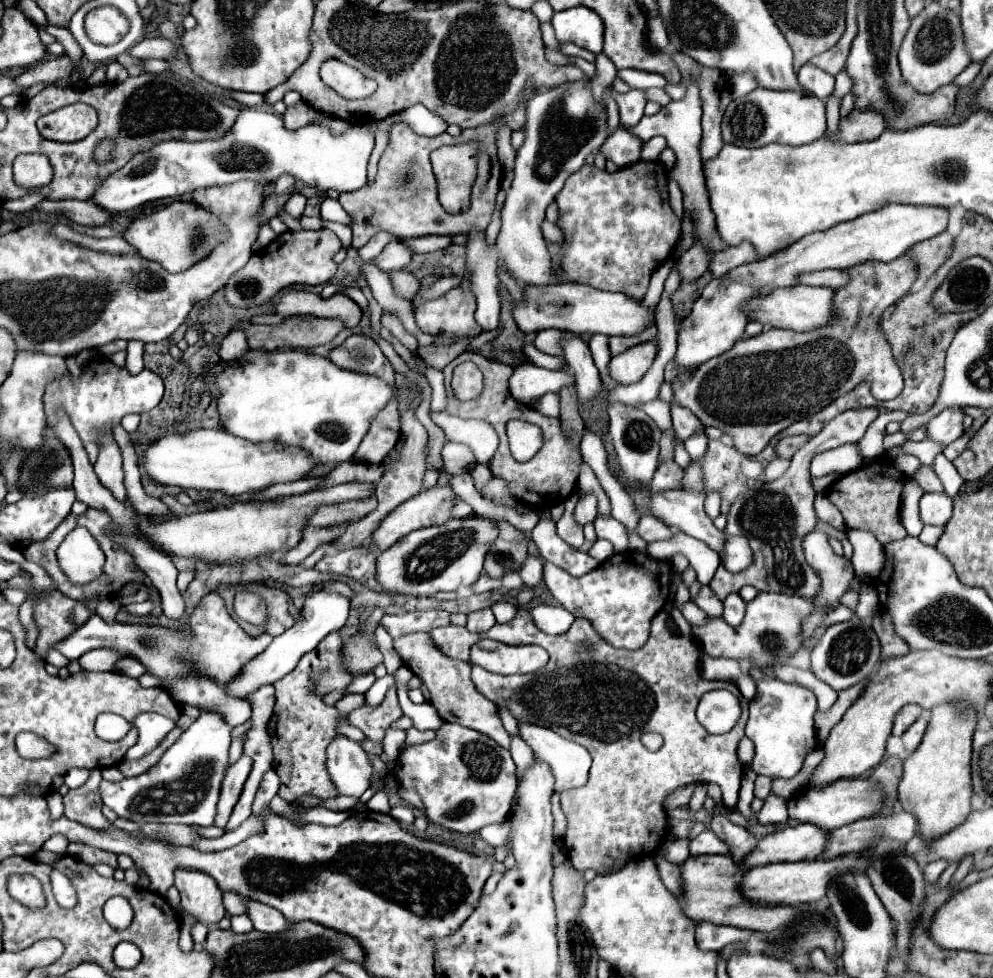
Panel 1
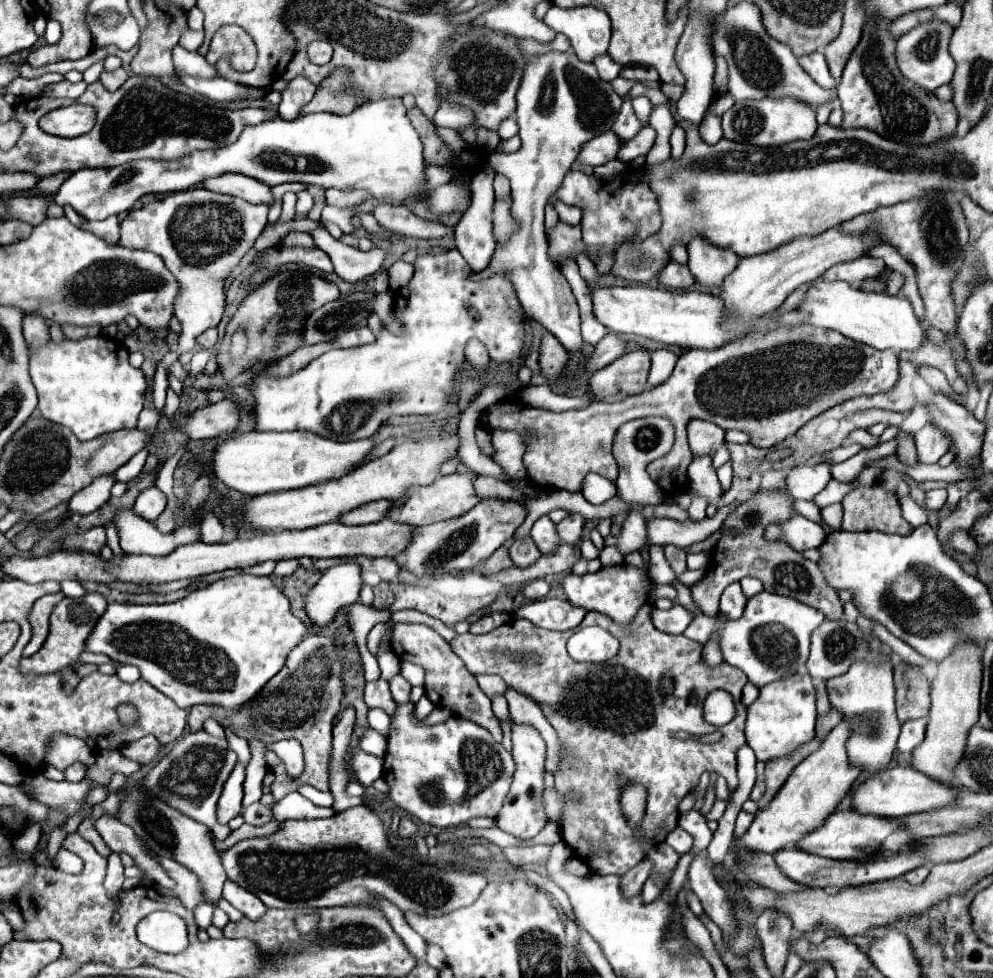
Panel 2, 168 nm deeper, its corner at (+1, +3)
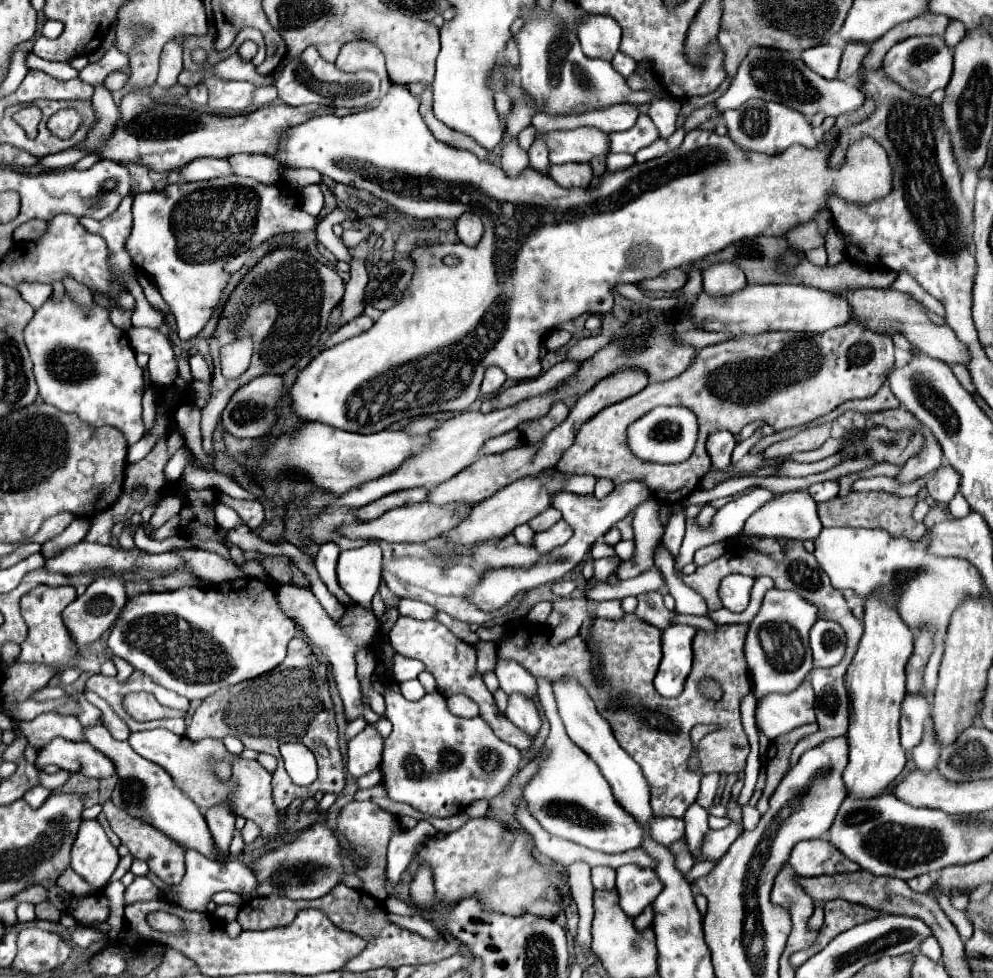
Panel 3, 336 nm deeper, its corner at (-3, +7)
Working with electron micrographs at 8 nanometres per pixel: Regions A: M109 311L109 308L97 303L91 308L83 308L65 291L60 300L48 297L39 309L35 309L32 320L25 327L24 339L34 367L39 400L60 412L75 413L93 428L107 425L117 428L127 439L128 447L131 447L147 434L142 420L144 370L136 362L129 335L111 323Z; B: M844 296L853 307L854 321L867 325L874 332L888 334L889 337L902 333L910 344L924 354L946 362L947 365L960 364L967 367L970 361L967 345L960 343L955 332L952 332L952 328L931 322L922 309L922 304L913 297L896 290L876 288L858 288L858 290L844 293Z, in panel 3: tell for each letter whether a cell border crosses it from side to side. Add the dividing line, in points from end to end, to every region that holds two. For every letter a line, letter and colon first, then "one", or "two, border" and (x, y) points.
A: one
B: one

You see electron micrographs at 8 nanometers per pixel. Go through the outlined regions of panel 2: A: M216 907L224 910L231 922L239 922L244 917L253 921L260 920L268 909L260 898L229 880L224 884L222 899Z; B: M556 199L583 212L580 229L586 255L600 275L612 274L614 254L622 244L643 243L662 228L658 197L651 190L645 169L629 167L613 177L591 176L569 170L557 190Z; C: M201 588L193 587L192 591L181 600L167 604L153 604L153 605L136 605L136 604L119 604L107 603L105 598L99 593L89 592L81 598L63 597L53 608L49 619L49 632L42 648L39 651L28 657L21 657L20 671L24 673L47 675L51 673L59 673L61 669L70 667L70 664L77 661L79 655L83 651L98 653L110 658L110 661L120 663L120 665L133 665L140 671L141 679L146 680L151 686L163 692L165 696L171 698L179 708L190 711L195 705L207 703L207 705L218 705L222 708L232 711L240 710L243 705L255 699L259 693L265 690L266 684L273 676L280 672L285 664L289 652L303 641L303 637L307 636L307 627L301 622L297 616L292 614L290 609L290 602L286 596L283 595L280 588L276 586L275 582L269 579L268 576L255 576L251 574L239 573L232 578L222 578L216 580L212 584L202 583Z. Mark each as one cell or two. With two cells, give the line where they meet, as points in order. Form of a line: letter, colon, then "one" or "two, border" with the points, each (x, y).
A: two, border (222, 899), (226, 899), (244, 916)
B: one
C: two, border (108, 603), (89, 632), (83, 647), (84, 650)

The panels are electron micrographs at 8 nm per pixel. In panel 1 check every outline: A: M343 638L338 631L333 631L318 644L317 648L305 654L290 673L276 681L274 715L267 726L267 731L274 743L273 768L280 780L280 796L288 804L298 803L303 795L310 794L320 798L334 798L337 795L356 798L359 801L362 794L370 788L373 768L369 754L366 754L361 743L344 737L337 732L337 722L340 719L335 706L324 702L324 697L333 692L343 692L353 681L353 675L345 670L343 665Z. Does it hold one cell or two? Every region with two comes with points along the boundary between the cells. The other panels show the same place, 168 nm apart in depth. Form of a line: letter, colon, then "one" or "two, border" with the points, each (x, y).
A: two, border (339, 734), (327, 745), (325, 750), (325, 766), (328, 778), (335, 787), (337, 794)

